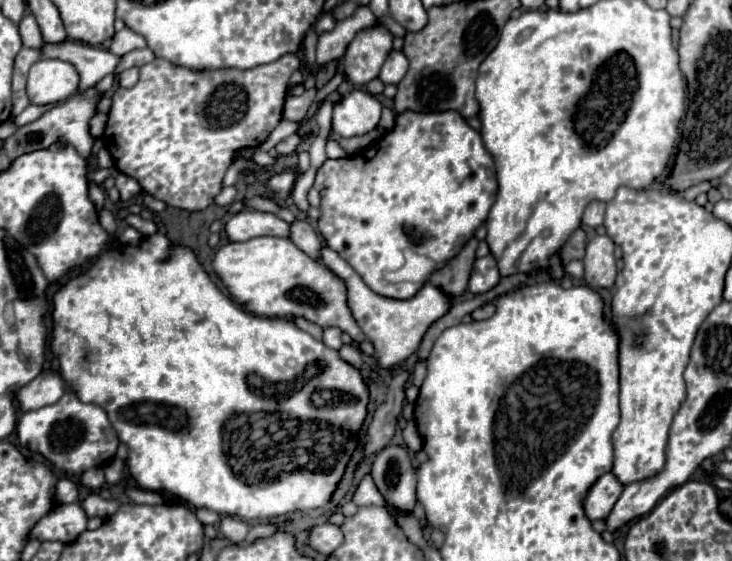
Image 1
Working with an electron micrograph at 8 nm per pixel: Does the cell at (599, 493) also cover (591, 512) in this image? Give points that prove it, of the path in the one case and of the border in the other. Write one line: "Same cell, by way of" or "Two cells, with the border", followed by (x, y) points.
Same cell, by way of (600, 503)

